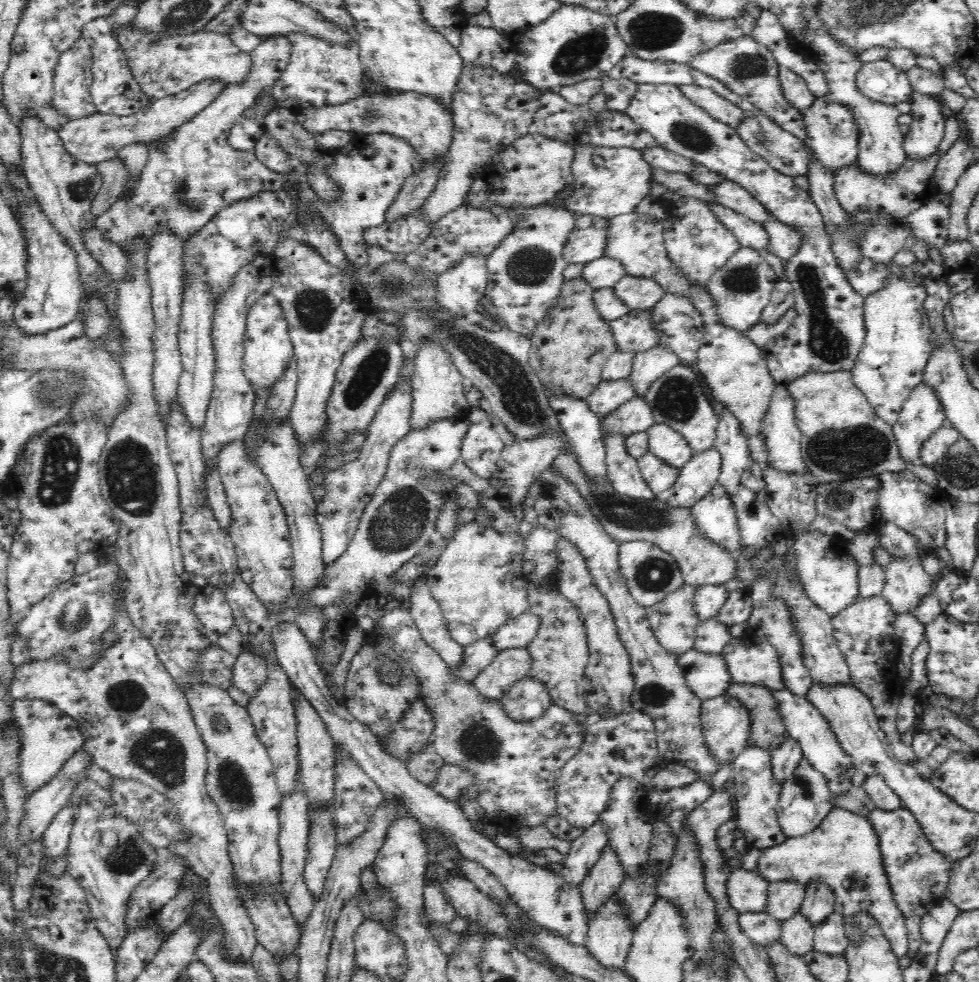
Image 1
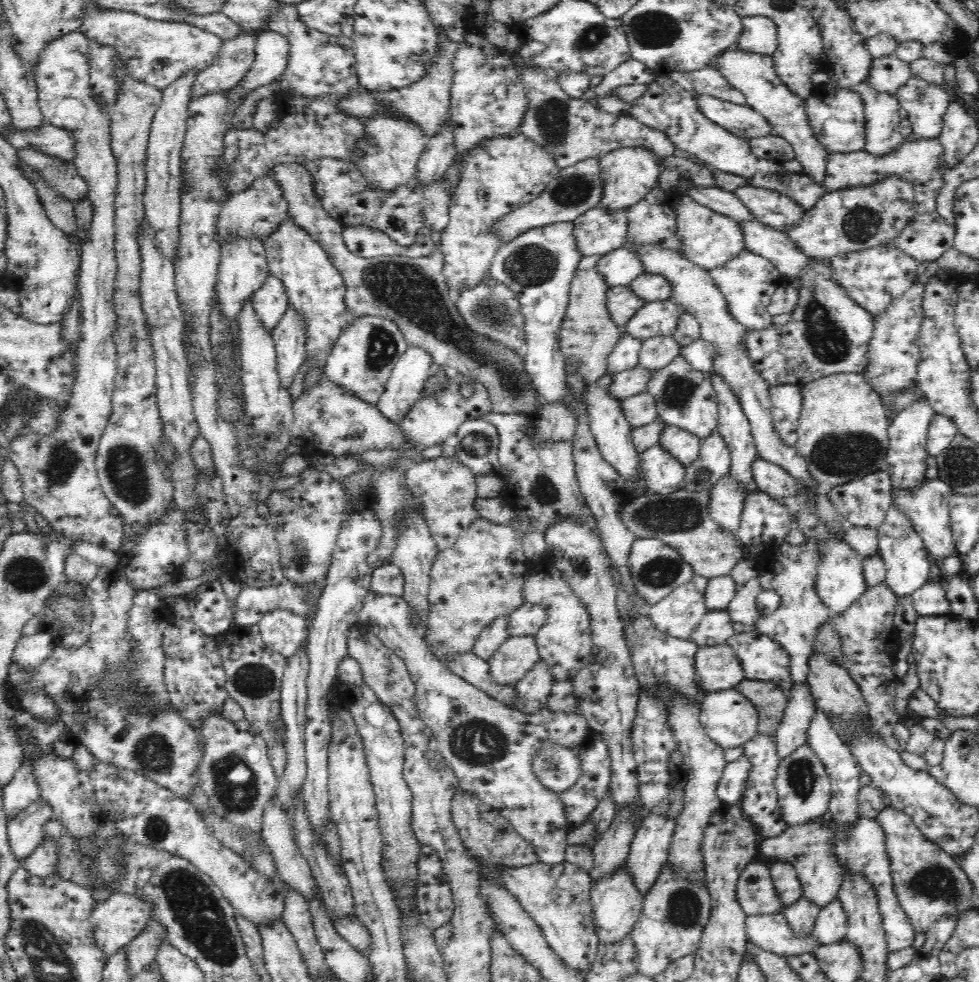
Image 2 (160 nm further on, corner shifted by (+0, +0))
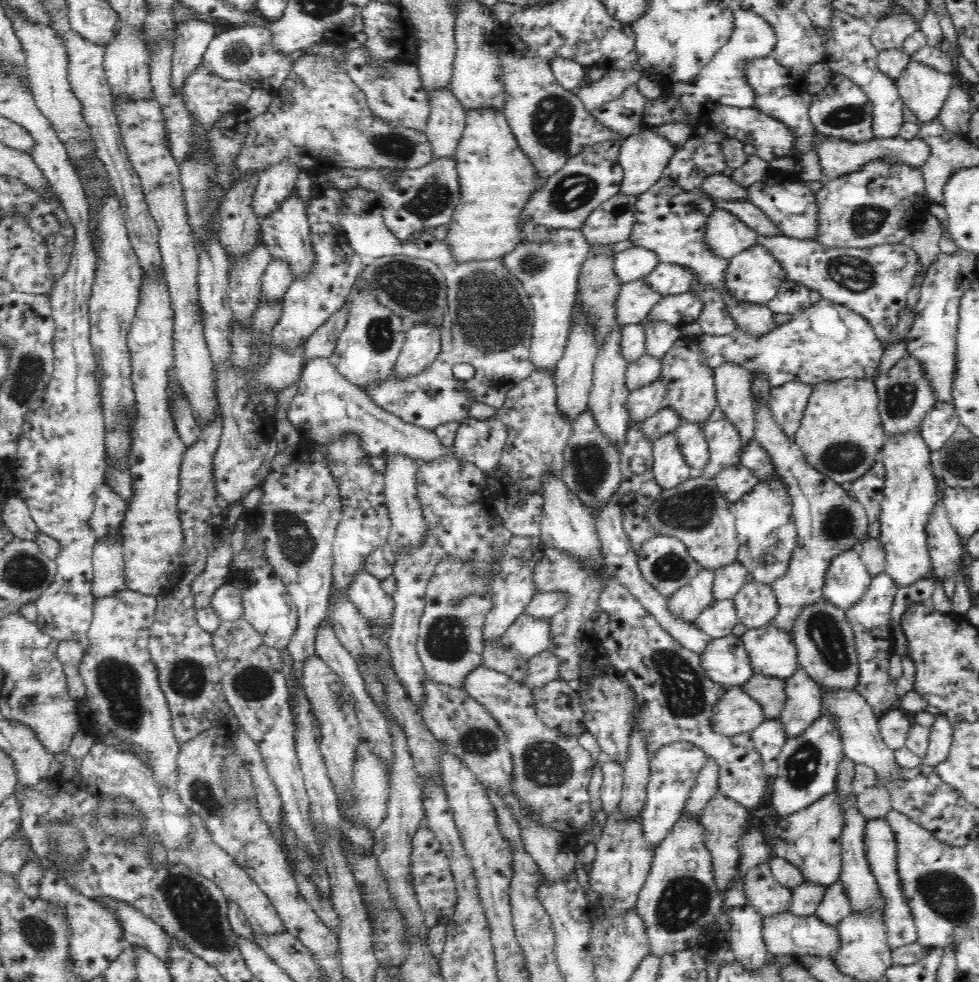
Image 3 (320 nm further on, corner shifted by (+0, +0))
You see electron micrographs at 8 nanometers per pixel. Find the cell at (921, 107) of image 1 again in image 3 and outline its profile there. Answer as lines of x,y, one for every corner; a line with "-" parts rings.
911,59
895,81
905,106
916,114
918,123
922,125
939,114
952,88
952,78
950,73
938,72

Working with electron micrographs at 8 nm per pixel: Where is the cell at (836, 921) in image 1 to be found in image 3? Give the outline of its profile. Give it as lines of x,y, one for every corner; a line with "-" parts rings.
839,878
835,884
827,888
815,915
822,920
822,923
836,927
843,919
848,917
851,911
850,896
846,893
846,889
844,889

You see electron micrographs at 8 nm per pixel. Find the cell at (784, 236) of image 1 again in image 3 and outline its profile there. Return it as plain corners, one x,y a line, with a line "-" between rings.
870,160
854,172
825,178
815,194
821,218
815,239
832,248
906,242
929,206
922,171
901,160

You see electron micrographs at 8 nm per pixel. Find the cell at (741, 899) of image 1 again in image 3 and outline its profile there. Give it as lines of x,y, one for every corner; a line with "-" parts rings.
770,863
750,869
744,883
746,899
760,915
766,917
790,911
792,890
776,881

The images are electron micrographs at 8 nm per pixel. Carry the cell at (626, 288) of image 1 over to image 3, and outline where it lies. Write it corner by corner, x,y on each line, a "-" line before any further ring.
664,262
658,263
645,280
664,297
693,290
693,286
698,283
698,278
690,267

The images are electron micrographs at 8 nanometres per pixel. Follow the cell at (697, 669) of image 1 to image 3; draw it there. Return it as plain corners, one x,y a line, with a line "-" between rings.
733,633
712,639
701,652
700,658
703,670
708,677
728,688
743,686
755,676
741,637

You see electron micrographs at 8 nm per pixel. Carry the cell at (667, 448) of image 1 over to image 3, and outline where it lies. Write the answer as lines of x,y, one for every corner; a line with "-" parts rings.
684,421
675,432
686,463
693,473
701,473
710,464
710,451
700,424

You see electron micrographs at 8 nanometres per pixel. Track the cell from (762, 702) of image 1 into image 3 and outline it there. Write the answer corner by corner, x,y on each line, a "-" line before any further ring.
756,673
751,680
743,684
743,687
761,704
766,718
778,718
781,715
787,699
784,679

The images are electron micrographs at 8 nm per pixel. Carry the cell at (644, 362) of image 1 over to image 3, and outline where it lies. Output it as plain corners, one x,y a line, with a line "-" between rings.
645,320
643,322
646,337
646,350
648,354
664,358
664,355
670,346
674,344
674,340
678,340
682,327
668,324
663,320

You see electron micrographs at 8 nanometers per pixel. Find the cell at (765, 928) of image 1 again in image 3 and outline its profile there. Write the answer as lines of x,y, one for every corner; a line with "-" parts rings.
791,911
782,912
773,916
764,917
764,941
768,948
767,953
772,955
811,955
833,959
842,948
838,926
832,927
818,916
798,916

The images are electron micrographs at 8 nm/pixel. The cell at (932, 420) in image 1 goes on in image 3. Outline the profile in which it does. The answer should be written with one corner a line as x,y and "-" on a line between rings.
921,432
896,436
886,441
882,449
886,478
879,516
882,530
879,540
885,550
885,571
899,587
910,586
916,580
927,578
932,573
926,526
937,503
939,482
931,464
932,451
923,440

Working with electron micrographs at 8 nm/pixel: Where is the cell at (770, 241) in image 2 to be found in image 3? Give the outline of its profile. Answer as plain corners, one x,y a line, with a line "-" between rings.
786,235
759,236
758,244
765,246
787,272
788,278
802,283
810,290
819,292
823,299
840,304
856,313
872,325
876,337
884,348
890,346
892,329
900,322
901,314
906,309
908,291
913,287
914,276
920,268
916,252
908,243
880,244
870,248
832,248
816,239
798,240

